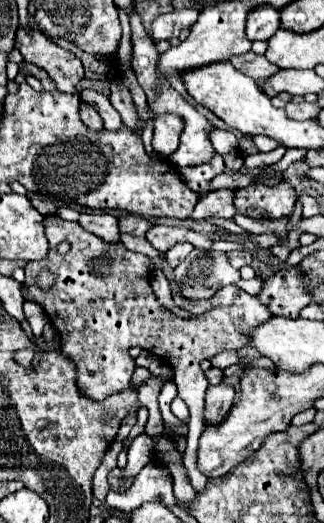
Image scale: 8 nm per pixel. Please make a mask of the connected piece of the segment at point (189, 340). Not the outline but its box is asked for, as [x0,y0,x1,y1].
[24,216,272,490]

